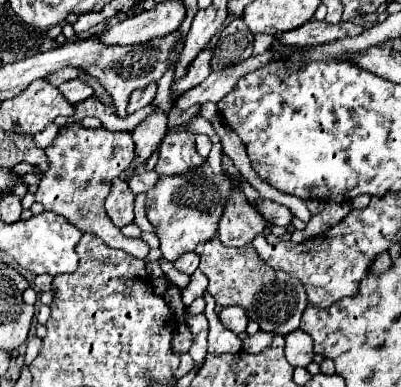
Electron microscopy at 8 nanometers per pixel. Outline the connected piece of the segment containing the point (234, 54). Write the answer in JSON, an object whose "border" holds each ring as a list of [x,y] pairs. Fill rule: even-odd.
{"border":[[[235,18],[219,34],[211,66],[213,70],[221,70],[223,66],[237,64],[239,60],[249,58],[251,50],[253,50],[253,34],[247,30],[241,18]]]}

